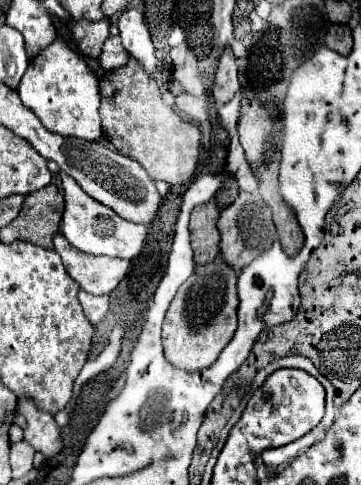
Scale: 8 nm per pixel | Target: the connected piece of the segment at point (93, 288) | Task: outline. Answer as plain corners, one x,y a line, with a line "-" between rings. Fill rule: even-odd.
60,231
54,235
54,251
58,251
58,255
62,257
68,275
92,295
106,295
116,289
130,265
128,259
82,253
68,245
66,237
62,237

